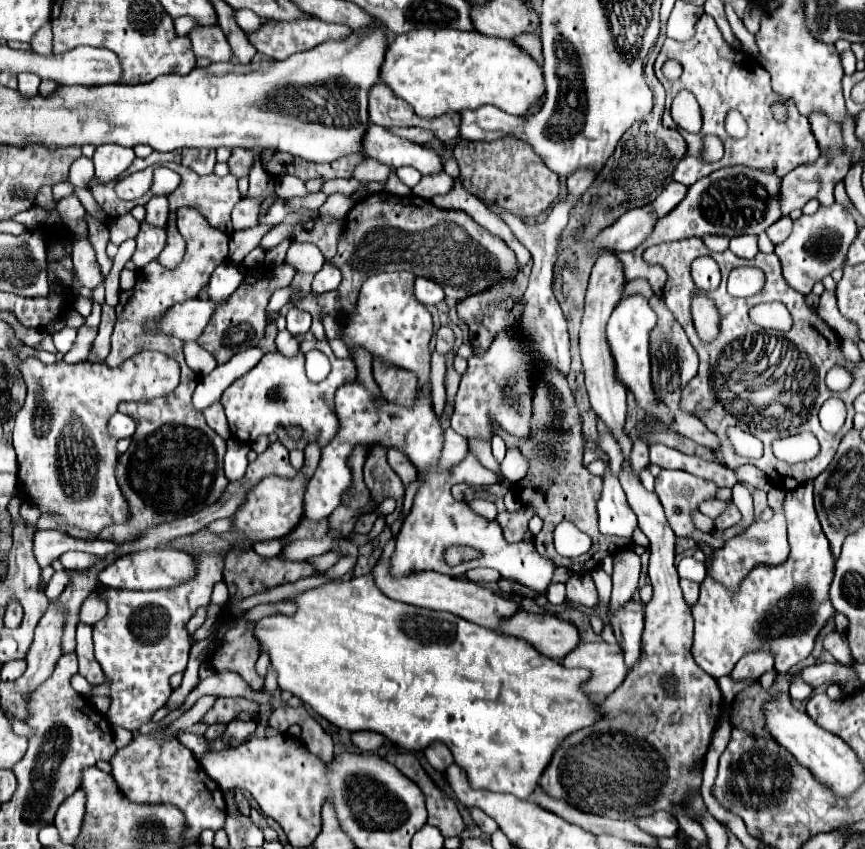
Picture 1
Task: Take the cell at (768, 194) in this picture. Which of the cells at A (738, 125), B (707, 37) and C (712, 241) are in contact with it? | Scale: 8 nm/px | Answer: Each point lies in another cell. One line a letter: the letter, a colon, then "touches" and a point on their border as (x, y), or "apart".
A: apart
B: touches (738, 164)
C: touches (716, 234)

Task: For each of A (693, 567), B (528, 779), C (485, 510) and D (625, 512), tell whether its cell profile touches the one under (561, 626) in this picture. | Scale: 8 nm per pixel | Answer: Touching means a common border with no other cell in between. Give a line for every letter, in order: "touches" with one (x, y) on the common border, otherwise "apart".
A: apart
B: touches (529, 644)
C: apart
D: apart

